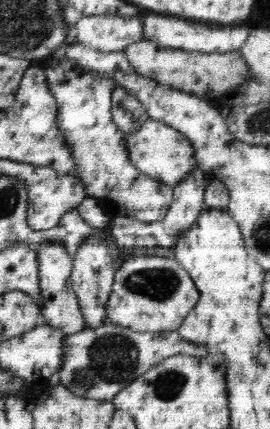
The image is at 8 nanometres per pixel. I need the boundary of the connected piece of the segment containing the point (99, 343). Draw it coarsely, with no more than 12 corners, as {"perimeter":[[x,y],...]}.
{"perimeter":[[106,323],[64,337],[60,384],[111,402],[163,359],[209,354],[178,330]]}

